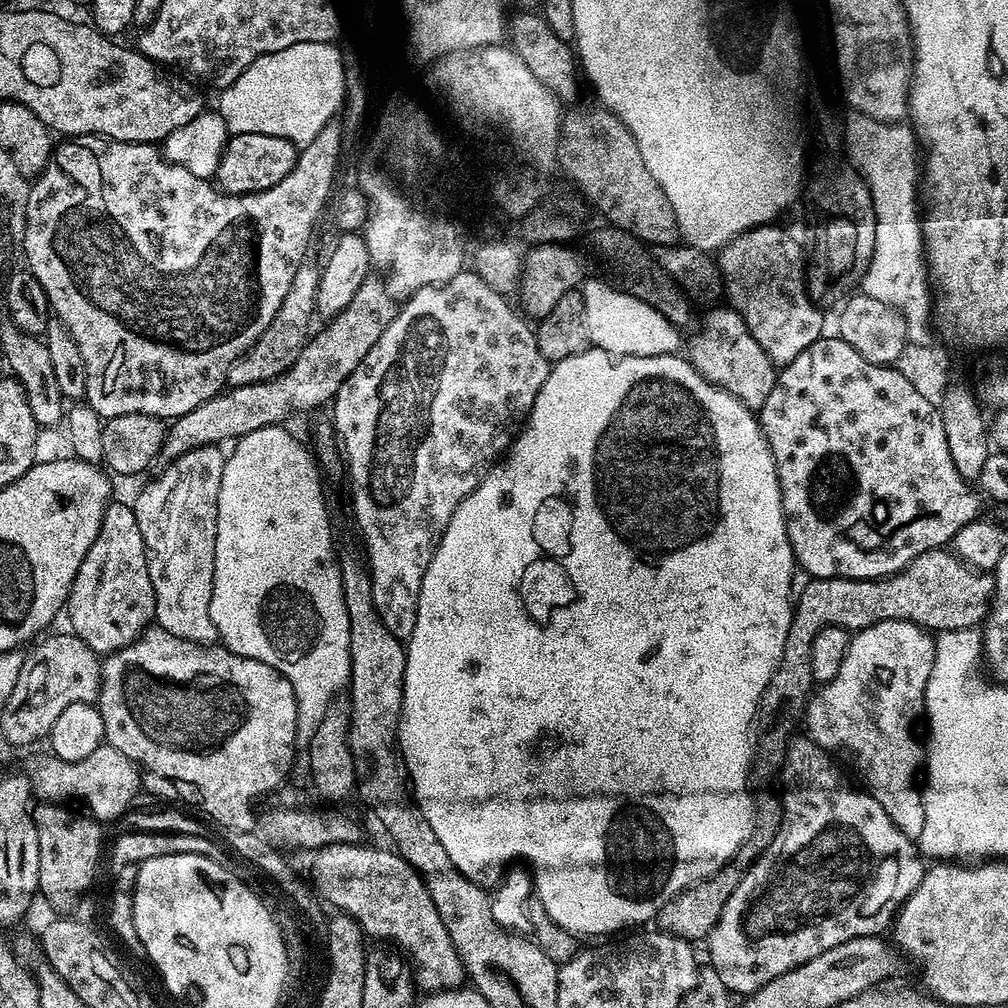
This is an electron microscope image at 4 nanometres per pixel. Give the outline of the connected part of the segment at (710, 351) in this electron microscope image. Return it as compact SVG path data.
M712 306L708 313L704 316L704 321L700 324L700 333L692 340L692 345L686 351L687 359L698 374L702 374L702 378L709 383L726 391L742 402L746 407L759 410L767 405L770 394L776 388L778 379L777 365L773 364L772 359L766 354L766 350L762 350L762 346L758 346L758 342L754 342L754 334L750 334L750 330L746 326L746 322L731 306L723 306L724 308L716 308L720 306Z

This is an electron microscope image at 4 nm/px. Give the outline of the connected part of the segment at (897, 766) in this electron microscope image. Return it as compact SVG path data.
M887 620L886 622L878 622L869 628L862 628L849 639L846 658L842 660L842 670L838 670L838 674L830 683L821 684L813 691L802 717L803 727L808 727L805 728L807 736L809 736L817 746L827 750L833 757L840 758L840 755L844 755L845 758L860 771L860 776L864 779L863 787L878 802L878 806L882 806L882 810L886 810L886 814L890 816L890 822L892 822L902 834L909 838L919 838L922 834L922 826L926 826L924 797L921 789L918 787L918 776L916 780L916 771L918 771L919 768L921 771L922 761L925 759L926 752L922 747L921 741L920 744L916 741L916 716L918 720L924 706L924 690L930 676L930 668L934 663L935 653L936 646L933 637L929 635L925 629L918 627L916 624L912 624L908 620Z

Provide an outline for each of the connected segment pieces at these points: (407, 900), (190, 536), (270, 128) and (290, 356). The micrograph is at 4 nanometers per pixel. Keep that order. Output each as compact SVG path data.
M363 843L328 844L313 855L316 857L312 860L311 883L319 899L329 900L343 915L353 916L365 937L373 936L380 940L376 942L404 948L400 950L421 993L461 987L466 980L464 963L458 958L458 950L454 950L454 942L450 942L450 934L446 934L446 926L442 926L442 918L438 918L434 898L430 898L424 879L395 851L364 847Z
M205 444L203 448L196 448L193 452L183 457L182 465L188 472L168 472L160 481L157 482L156 488L148 488L141 494L137 500L134 500L136 509L136 517L139 518L138 530L142 530L142 538L144 545L148 551L148 569L150 570L150 582L154 586L154 594L156 595L156 614L155 623L161 628L165 628L170 634L174 634L178 638L186 638L186 642L194 642L195 644L211 644L217 643L218 637L216 627L210 618L210 598L212 597L212 587L214 586L214 542L218 534L218 490L222 486L222 470L226 452L223 447L215 444Z
M323 39L298 42L250 62L236 81L219 93L218 111L229 133L270 134L297 146L314 142L318 130L341 111L345 99L339 52L335 43L324 43Z
M308 262L301 263L294 274L294 282L290 282L290 290L286 290L286 298L282 298L282 306L278 306L278 314L274 314L274 322L266 326L264 333L250 346L250 350L230 366L227 383L231 387L244 387L247 384L261 384L264 380L273 380L298 358L304 345L310 339L308 327L314 321L314 305L320 281L319 269L311 268Z

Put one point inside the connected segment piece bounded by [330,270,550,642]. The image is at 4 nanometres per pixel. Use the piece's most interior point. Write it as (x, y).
(431, 408)

